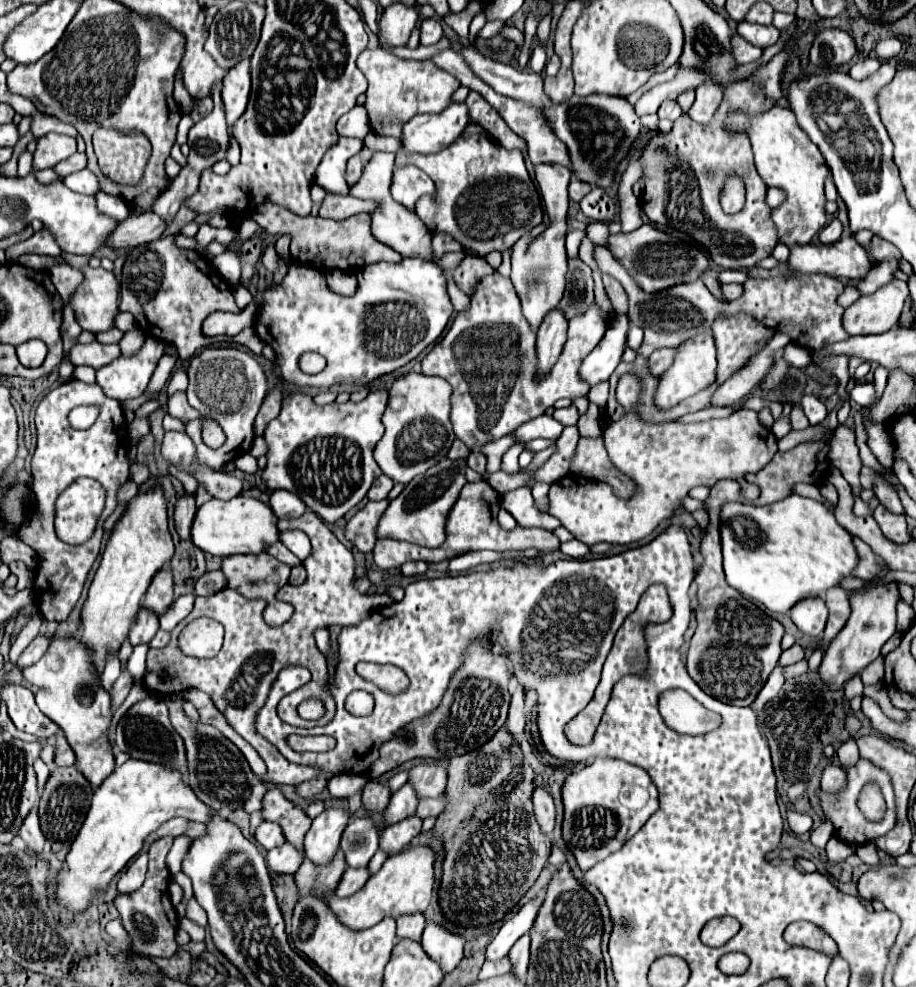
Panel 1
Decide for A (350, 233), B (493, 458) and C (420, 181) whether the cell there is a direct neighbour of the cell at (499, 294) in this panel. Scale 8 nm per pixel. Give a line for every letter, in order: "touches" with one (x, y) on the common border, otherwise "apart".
A: apart
B: touches (493, 440)
C: apart

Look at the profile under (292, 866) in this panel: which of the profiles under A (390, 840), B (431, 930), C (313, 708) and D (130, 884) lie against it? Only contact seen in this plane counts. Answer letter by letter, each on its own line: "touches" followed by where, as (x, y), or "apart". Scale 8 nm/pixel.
A: apart
B: apart
C: apart
D: apart

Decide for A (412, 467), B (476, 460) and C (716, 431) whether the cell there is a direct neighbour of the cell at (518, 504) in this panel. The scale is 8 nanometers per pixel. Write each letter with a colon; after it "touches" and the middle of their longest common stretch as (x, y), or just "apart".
A: apart
B: apart
C: touches (555, 518)

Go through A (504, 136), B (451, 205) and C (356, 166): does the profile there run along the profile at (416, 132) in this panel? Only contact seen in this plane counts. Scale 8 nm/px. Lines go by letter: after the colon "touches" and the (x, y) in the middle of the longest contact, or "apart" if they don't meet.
A: touches (467, 111)
B: touches (435, 152)
C: apart

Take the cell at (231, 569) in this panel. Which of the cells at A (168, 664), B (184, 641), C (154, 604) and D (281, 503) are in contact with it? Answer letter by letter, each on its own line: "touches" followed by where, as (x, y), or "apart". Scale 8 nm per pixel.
A: touches (245, 597)
B: apart
C: apart
D: apart

